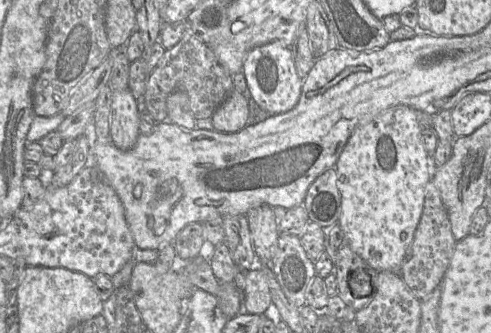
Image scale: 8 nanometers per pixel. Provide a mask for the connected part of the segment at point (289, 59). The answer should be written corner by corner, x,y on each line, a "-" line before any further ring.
273,41
253,48
246,55
242,72
255,103
272,115
293,109
301,95
303,80
299,77
289,46

